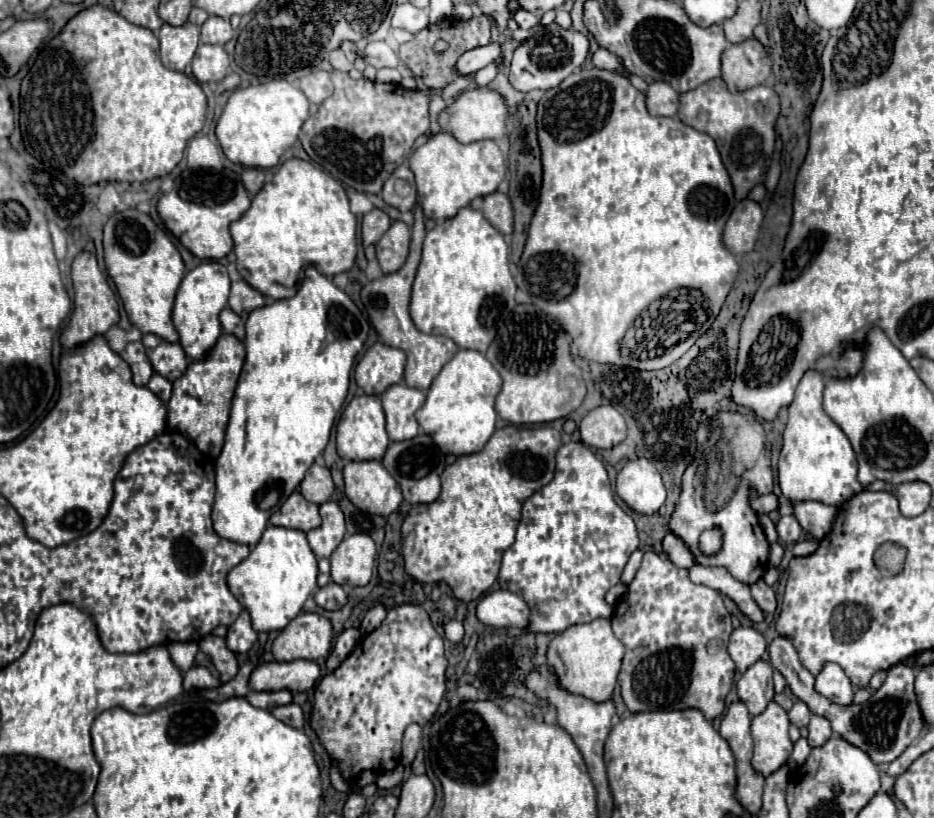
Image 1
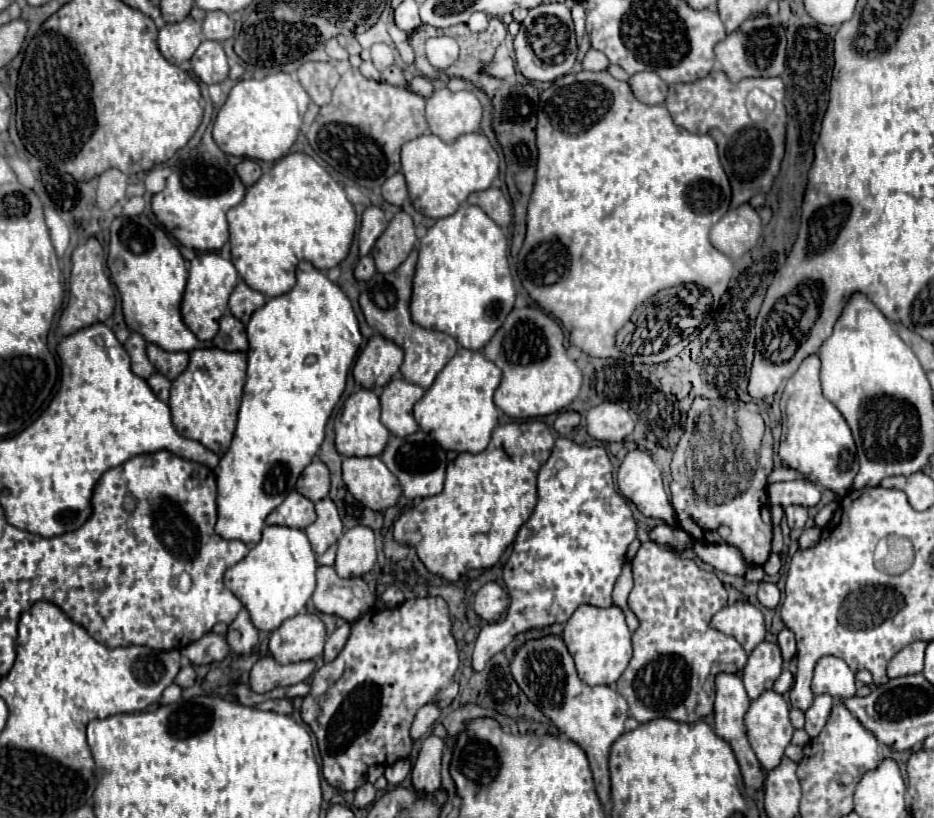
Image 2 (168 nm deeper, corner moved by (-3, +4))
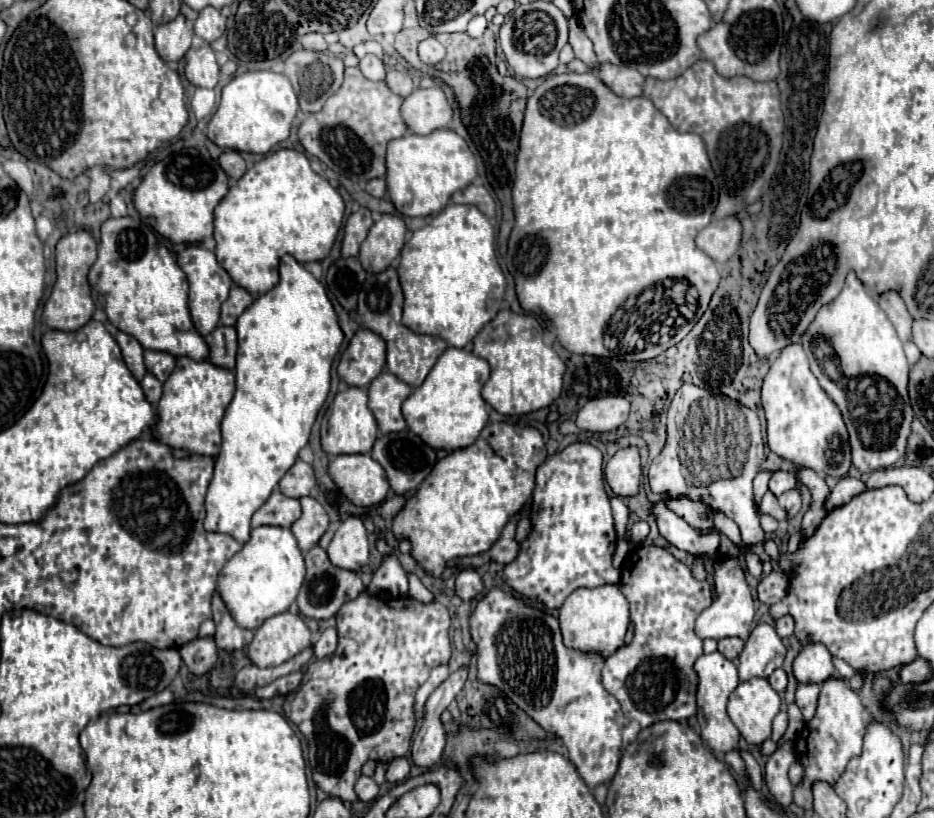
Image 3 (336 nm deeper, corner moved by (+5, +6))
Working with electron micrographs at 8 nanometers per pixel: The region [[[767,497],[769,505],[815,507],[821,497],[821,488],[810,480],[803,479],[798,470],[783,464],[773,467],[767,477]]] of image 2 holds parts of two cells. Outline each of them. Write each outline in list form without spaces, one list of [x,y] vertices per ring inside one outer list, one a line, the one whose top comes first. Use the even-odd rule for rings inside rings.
[[[783,464],[781,467],[773,467],[772,472],[767,477],[767,484],[775,484],[777,482],[792,481],[796,479],[803,479],[803,474],[798,470],[788,467]]]
[[[796,479],[767,486],[769,505],[815,507],[821,497],[821,488],[810,480]]]

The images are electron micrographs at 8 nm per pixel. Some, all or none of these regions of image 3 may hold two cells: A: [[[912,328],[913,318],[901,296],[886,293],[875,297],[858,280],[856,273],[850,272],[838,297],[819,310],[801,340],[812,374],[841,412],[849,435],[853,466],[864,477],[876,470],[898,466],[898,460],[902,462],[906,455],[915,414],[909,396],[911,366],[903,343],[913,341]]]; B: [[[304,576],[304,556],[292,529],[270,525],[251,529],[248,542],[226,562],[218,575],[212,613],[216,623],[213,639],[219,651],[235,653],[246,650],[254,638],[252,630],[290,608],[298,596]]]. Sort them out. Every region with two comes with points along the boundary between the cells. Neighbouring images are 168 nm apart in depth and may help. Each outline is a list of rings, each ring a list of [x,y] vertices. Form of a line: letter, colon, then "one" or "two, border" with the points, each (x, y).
A: two, border (877, 297), (877, 304), (891, 323), (896, 335), (903, 342)
B: two, border (217, 593), (234, 620), (240, 626), (251, 630)

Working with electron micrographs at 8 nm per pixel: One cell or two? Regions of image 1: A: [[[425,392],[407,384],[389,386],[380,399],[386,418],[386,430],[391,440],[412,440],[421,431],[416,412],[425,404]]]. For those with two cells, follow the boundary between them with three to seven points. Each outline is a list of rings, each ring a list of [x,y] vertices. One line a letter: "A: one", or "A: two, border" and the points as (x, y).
A: one

